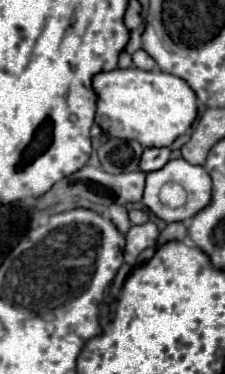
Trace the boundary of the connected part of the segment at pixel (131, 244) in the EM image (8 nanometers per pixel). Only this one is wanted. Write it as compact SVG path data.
M147 221L143 225L133 225L127 235L127 247L125 247L125 263L135 265L137 257L143 249L147 247L155 247L157 239L159 239L159 229L153 221Z

